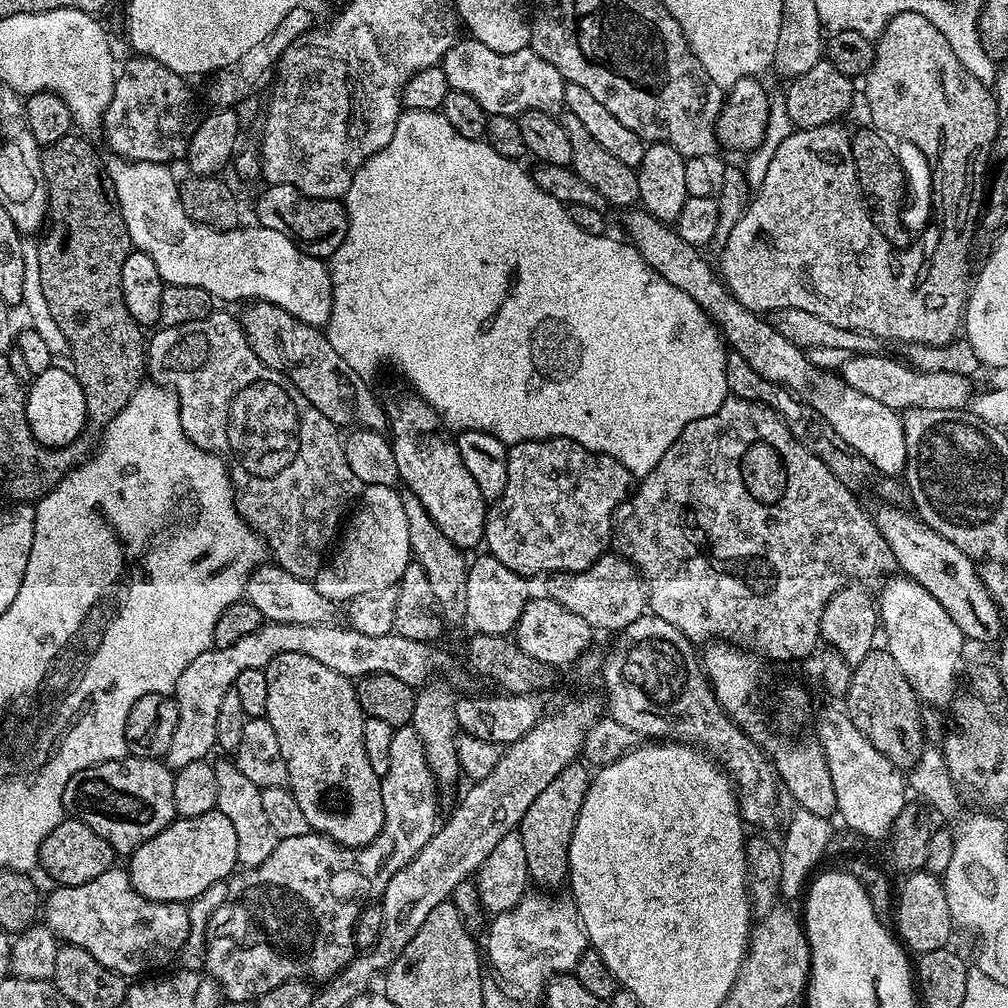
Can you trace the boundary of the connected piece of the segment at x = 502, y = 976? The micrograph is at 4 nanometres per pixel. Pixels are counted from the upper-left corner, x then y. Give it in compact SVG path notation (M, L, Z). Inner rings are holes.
M529 891L511 910L499 913L488 928L487 963L492 963L495 979L517 1000L539 1001L548 981L571 973L582 954L589 951L588 935L576 915L576 905L571 899L554 895L558 894Z

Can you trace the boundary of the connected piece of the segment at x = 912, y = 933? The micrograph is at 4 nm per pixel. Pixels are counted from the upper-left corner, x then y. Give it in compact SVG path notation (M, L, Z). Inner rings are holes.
M917 870L903 877L904 885L899 885L894 900L894 932L901 945L909 953L919 954L949 947L952 936L953 905L946 898L944 881L935 872Z

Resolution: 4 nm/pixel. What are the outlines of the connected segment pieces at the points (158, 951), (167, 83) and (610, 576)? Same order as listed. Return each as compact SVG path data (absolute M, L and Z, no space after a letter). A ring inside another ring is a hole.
M113 866L90 882L82 886L53 887L53 892L47 893L42 904L42 920L48 925L49 930L54 933L63 943L73 944L79 948L85 948L102 966L114 970L119 976L125 978L140 978L151 968L159 964L168 964L175 961L184 949L186 938L190 934L194 923L193 913L187 903L175 904L174 902L154 902L142 898L138 890L130 882L127 871L123 867Z
M139 54L131 57L133 60L123 61L116 77L114 94L110 98L110 106L104 111L102 133L108 139L108 144L113 148L117 157L125 160L141 160L155 164L171 165L172 160L183 161L187 154L190 140L194 136L198 123L196 104L192 101L192 92L188 89L189 81L185 77L174 74L162 62L152 60L148 56Z
M619 554L599 556L581 572L553 572L547 581L547 595L554 602L566 606L570 614L578 614L594 630L618 634L630 622L645 615L648 608L648 586L638 569Z

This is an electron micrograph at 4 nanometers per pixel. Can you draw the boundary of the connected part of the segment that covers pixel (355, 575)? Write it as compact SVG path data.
M365 485L358 504L339 533L336 553L334 548L314 581L318 594L333 602L395 589L414 560L401 493L390 485Z

